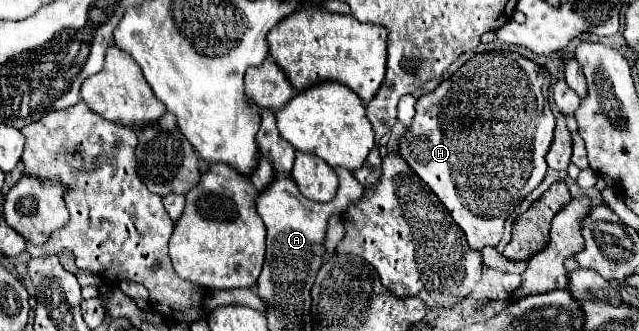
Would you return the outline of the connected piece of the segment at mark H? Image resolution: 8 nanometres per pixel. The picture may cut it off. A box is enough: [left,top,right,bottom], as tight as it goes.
[399,50,555,250]

